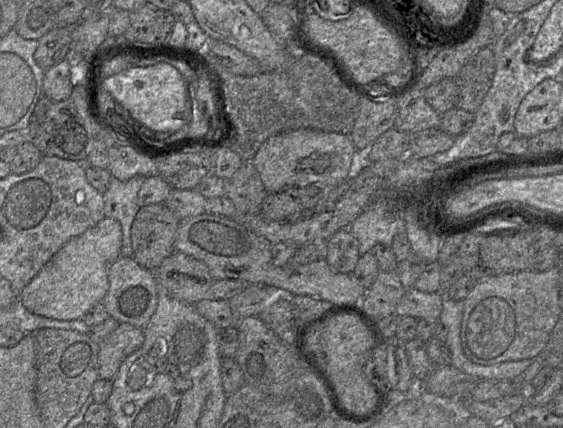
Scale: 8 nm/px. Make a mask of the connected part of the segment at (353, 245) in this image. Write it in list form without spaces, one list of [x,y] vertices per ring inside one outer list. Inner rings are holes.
[[[349,228],[338,230],[325,242],[325,260],[335,271],[352,273],[360,257],[358,241]]]

